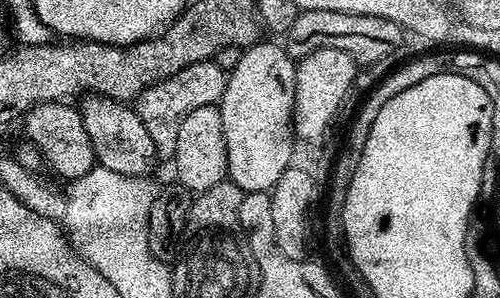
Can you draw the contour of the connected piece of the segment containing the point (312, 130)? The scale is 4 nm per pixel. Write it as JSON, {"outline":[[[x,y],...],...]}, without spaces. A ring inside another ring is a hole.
{"outline":[[[319,48],[297,62],[293,132],[298,143],[321,144],[357,78],[357,70],[359,63],[347,52],[339,52],[339,48]]]}

